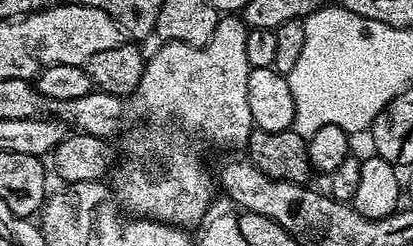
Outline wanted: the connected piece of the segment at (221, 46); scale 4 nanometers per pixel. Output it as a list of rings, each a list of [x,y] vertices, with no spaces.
[[[222,16],[219,17],[216,24],[216,32],[212,32],[212,40],[208,40],[208,44],[203,46],[193,46],[192,44],[184,44],[183,42],[162,42],[159,50],[152,53],[146,59],[146,67],[144,68],[144,76],[140,80],[136,91],[136,99],[138,98],[138,106],[142,109],[142,114],[146,117],[146,123],[135,132],[130,138],[130,159],[123,164],[113,175],[113,185],[116,187],[116,197],[123,207],[131,215],[140,218],[150,218],[154,222],[166,222],[170,226],[180,226],[183,228],[191,228],[198,221],[201,223],[207,217],[206,209],[210,206],[210,201],[214,198],[214,190],[216,194],[216,182],[206,171],[204,163],[198,159],[198,145],[203,142],[206,146],[223,146],[224,149],[230,150],[226,152],[234,152],[237,146],[245,147],[250,141],[250,134],[256,129],[252,120],[252,112],[248,108],[248,72],[252,67],[248,64],[248,55],[244,40],[246,39],[246,31],[248,27],[241,17],[238,16]]]

